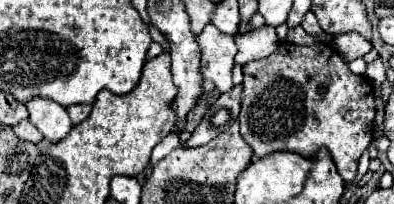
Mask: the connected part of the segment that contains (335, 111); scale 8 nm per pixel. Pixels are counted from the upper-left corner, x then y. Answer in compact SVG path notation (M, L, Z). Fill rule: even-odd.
M281 42L271 56L245 64L243 76L245 80L239 114L241 136L259 158L277 150L291 150L301 156L313 156L321 146L325 146L331 152L341 178L345 182L355 180L361 154L373 140L375 104L373 104L373 84L367 76L353 74L347 62L341 56L337 56L337 52L329 48L329 44L325 42L317 42L311 46Z

